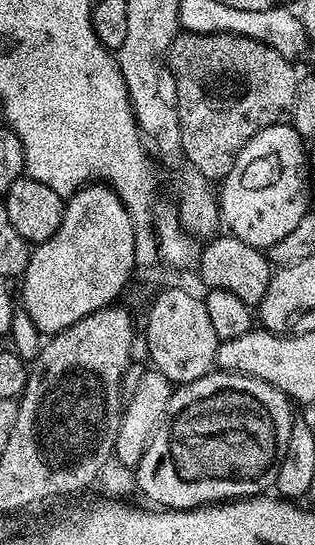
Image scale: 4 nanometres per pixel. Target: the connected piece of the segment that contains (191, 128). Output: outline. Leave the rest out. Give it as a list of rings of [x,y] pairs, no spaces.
[[[181,31],[175,37],[175,41],[169,50],[169,68],[175,77],[175,93],[177,94],[177,112],[179,113],[179,129],[181,130],[181,155],[189,158],[191,166],[197,170],[196,174],[206,181],[224,180],[226,173],[231,169],[231,165],[235,165],[235,157],[243,149],[243,145],[247,145],[247,141],[251,137],[255,137],[255,133],[259,133],[259,129],[267,129],[273,123],[282,122],[281,115],[290,110],[295,97],[295,85],[299,78],[299,71],[296,71],[294,64],[287,57],[283,57],[279,53],[275,53],[275,49],[271,49],[267,45],[263,45],[259,41],[251,41],[247,37],[239,37],[238,35],[208,35],[207,33],[191,33],[190,31]]]

